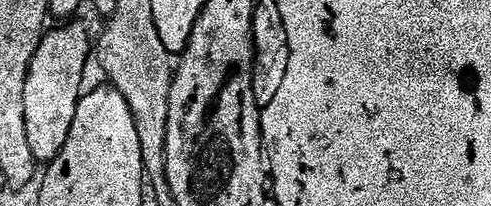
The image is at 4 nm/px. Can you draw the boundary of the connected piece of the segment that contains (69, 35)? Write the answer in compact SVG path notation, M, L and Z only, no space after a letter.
M70 21L60 28L51 28L42 38L24 85L24 115L27 124L28 147L40 163L54 161L67 142L68 132L81 97L82 73L92 51L84 24Z

